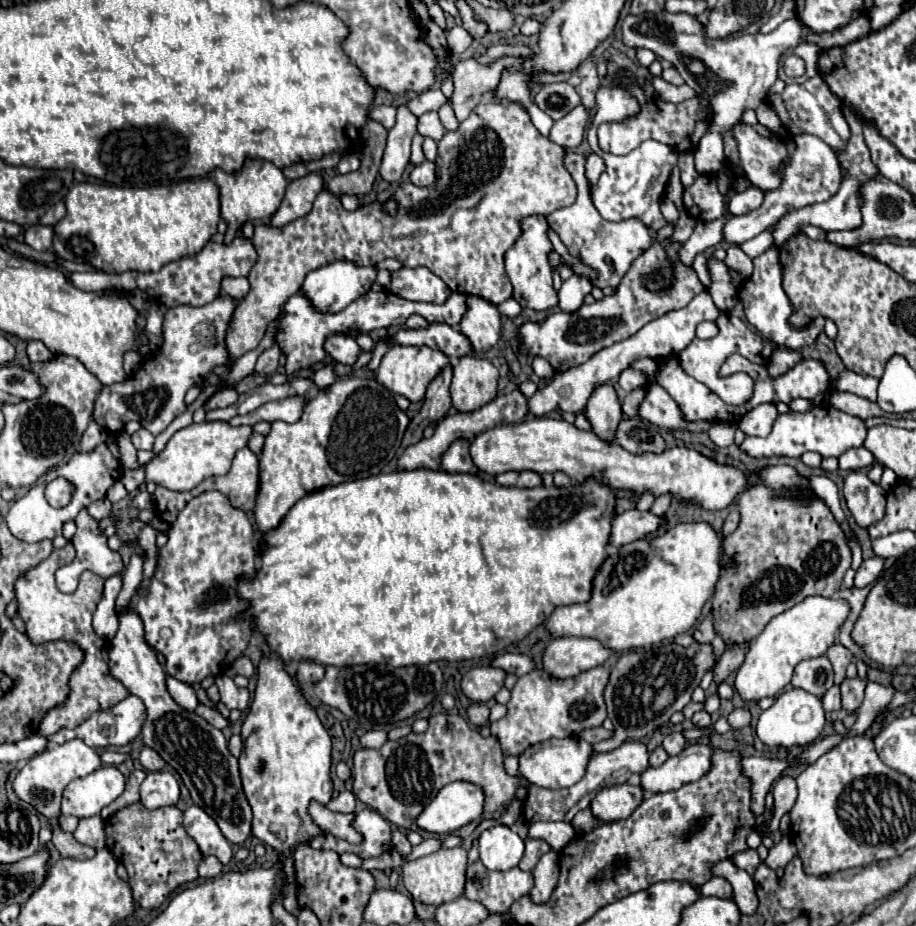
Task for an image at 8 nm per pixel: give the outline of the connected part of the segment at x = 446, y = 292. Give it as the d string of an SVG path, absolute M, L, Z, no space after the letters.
M400 268L392 272L390 290L406 300L444 304L450 298L450 288L428 268Z

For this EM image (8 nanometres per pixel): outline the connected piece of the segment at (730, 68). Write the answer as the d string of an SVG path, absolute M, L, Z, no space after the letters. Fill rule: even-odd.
M642 14L642 16L626 16L622 22L622 42L630 48L648 48L656 56L668 60L672 66L678 68L684 82L700 96L704 96L712 104L712 122L708 126L708 132L698 142L698 148L694 150L696 170L700 174L716 174L724 168L724 142L722 136L740 122L740 116L744 110L752 108L756 110L768 96L768 88L776 82L776 70L782 52L798 46L800 42L810 42L820 46L822 50L828 50L832 46L846 46L870 32L870 18L866 14L860 14L858 18L850 20L842 28L834 32L814 32L808 28L802 20L796 16L790 20L784 20L774 32L770 34L754 34L754 36L738 36L738 38L724 38L724 40L708 40L704 36L704 26L688 14ZM686 60L700 60L706 68L706 74L700 76L692 74L686 66ZM718 84L724 84L724 88L718 88Z

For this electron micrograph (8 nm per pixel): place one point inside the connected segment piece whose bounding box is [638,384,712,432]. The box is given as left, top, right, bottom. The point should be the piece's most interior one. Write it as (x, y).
(659, 408)

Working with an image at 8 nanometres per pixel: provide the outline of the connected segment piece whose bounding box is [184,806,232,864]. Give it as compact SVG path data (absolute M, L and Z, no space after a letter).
M190 806L184 810L184 828L196 840L204 856L212 854L222 864L230 862L232 858L230 842L222 836L218 824L200 806Z

